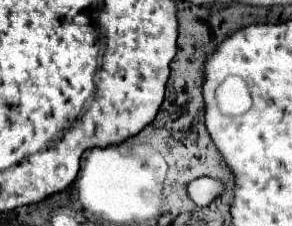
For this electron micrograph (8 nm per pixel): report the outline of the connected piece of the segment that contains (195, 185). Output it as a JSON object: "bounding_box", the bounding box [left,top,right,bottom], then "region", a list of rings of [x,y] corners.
{"bounding_box":[186,178,222,206],"region":[[[196,178],[188,182],[186,192],[196,206],[208,206],[222,192],[222,184],[214,178]]]}

